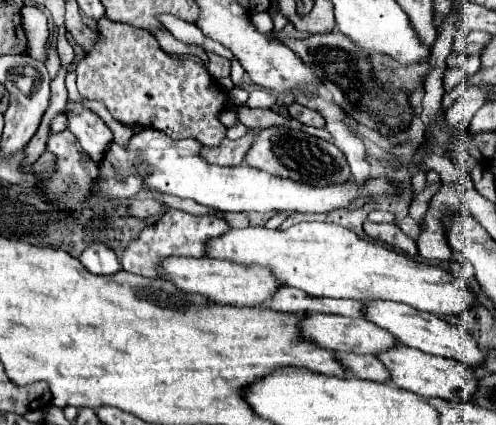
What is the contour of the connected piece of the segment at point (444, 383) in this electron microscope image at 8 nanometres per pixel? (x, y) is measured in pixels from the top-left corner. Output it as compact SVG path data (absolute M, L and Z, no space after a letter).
M394 345L390 351L382 351L382 355L376 355L388 369L390 373L390 383L398 385L400 389L412 391L422 397L440 397L440 399L462 399L468 401L476 389L478 379L474 377L472 369L458 363L456 359L446 359L446 357L436 357L428 355L424 351L416 351L406 345Z

